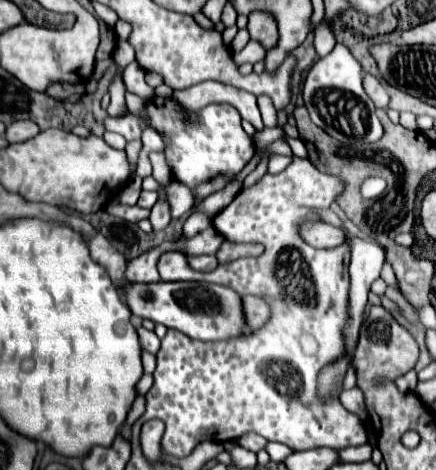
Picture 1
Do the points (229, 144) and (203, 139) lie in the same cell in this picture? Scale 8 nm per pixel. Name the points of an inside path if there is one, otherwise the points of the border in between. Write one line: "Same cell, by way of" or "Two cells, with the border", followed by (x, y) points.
Same cell, by way of (216, 143)

